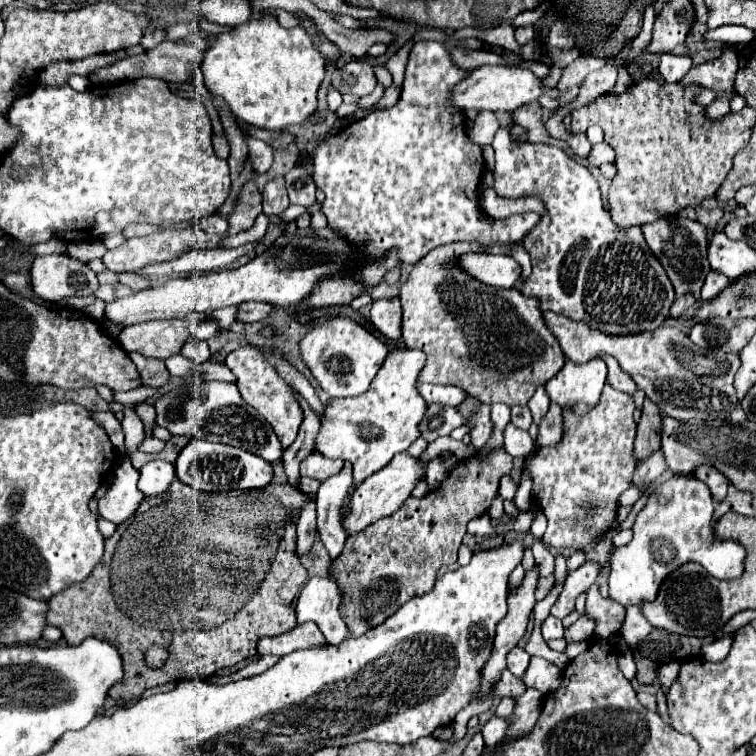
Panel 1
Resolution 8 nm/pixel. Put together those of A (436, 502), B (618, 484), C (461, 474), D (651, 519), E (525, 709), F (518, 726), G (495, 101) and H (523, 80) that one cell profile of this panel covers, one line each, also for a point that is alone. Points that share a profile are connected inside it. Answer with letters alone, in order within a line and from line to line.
A C
B
D
E F
G H

